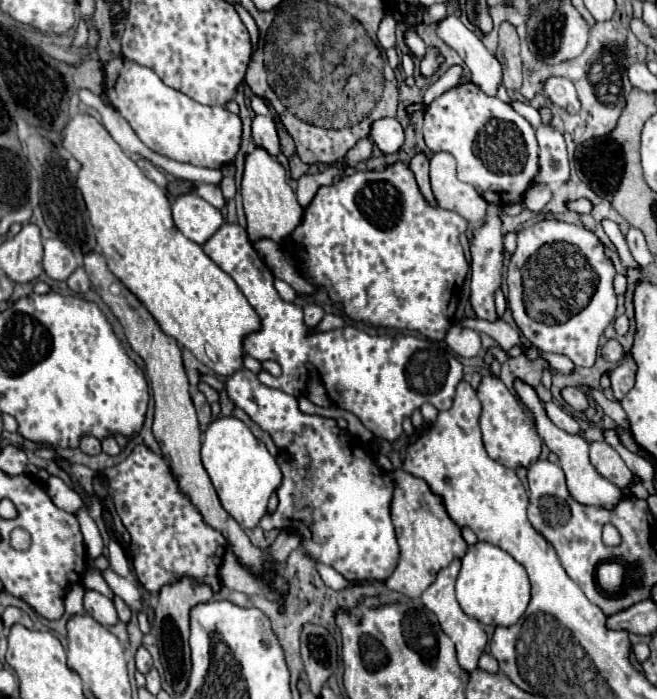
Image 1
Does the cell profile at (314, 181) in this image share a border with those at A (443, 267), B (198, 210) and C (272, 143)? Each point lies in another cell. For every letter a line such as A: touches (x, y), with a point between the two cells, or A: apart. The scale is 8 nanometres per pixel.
A: touches (316, 192)
B: apart
C: apart

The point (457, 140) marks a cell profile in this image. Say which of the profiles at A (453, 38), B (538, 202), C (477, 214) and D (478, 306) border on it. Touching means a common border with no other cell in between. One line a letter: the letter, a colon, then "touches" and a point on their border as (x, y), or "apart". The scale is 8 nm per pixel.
A: touches (481, 90)
B: touches (527, 189)
C: touches (457, 175)
D: touches (495, 203)

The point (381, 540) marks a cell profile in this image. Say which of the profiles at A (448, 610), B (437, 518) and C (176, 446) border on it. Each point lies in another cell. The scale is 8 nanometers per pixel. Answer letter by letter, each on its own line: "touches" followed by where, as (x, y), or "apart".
A: apart
B: touches (394, 526)
C: touches (296, 531)

